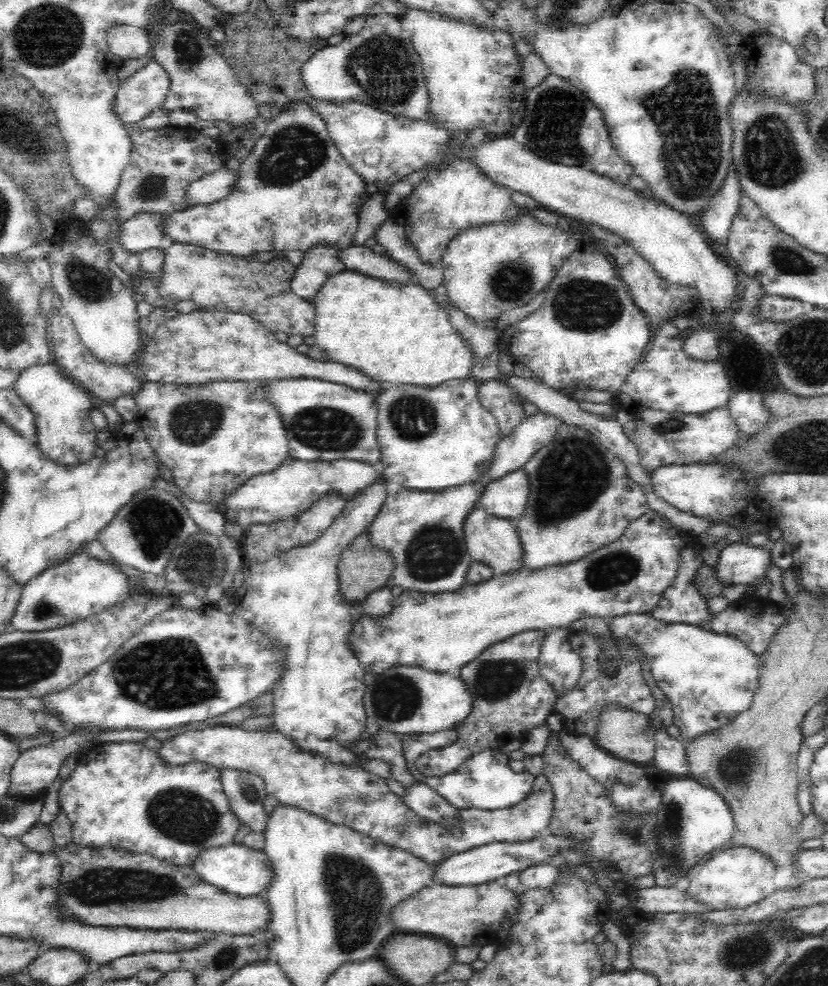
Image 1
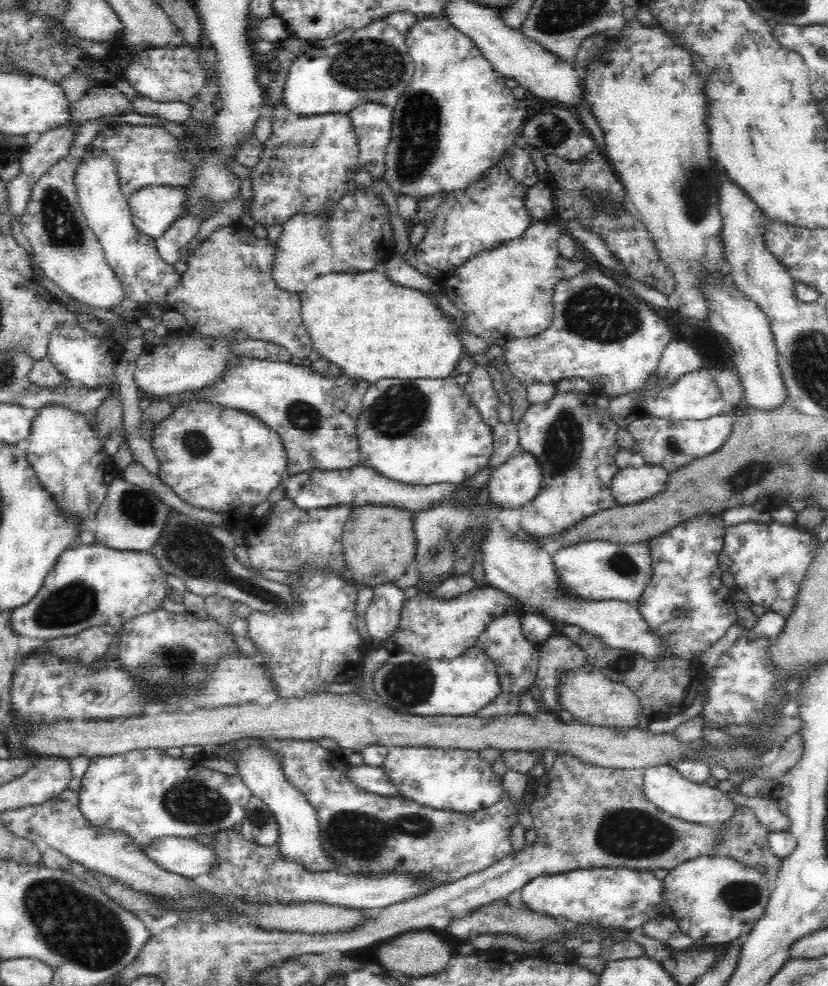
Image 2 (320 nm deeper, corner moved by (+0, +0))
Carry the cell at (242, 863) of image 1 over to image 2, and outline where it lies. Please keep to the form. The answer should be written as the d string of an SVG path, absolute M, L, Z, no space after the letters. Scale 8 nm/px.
M164 836L152 840L141 849L165 871L192 879L212 870L212 864L216 860L210 843L201 844L191 838Z

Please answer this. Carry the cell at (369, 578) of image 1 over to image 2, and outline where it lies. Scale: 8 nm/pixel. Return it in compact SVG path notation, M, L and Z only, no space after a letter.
M358 504L346 520L341 546L347 568L358 586L375 587L386 582L394 583L413 562L416 554L416 535L413 512L386 504Z

